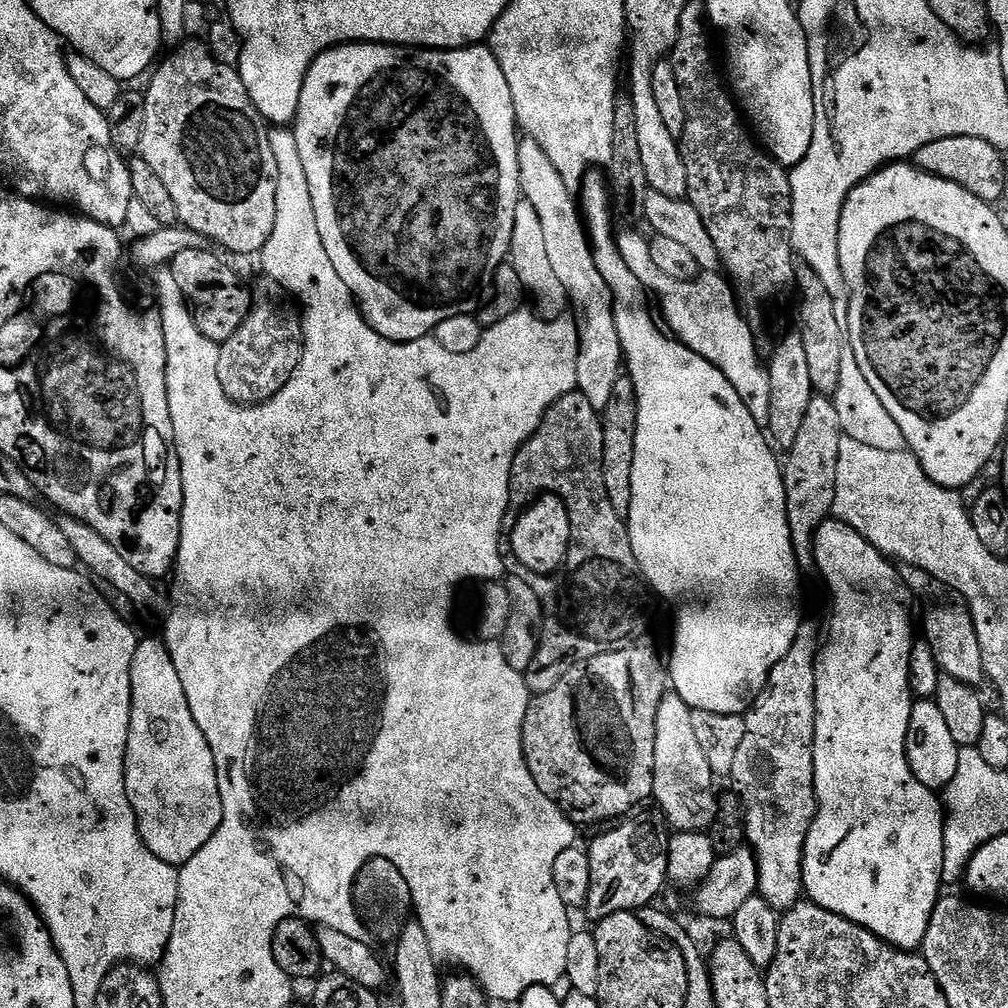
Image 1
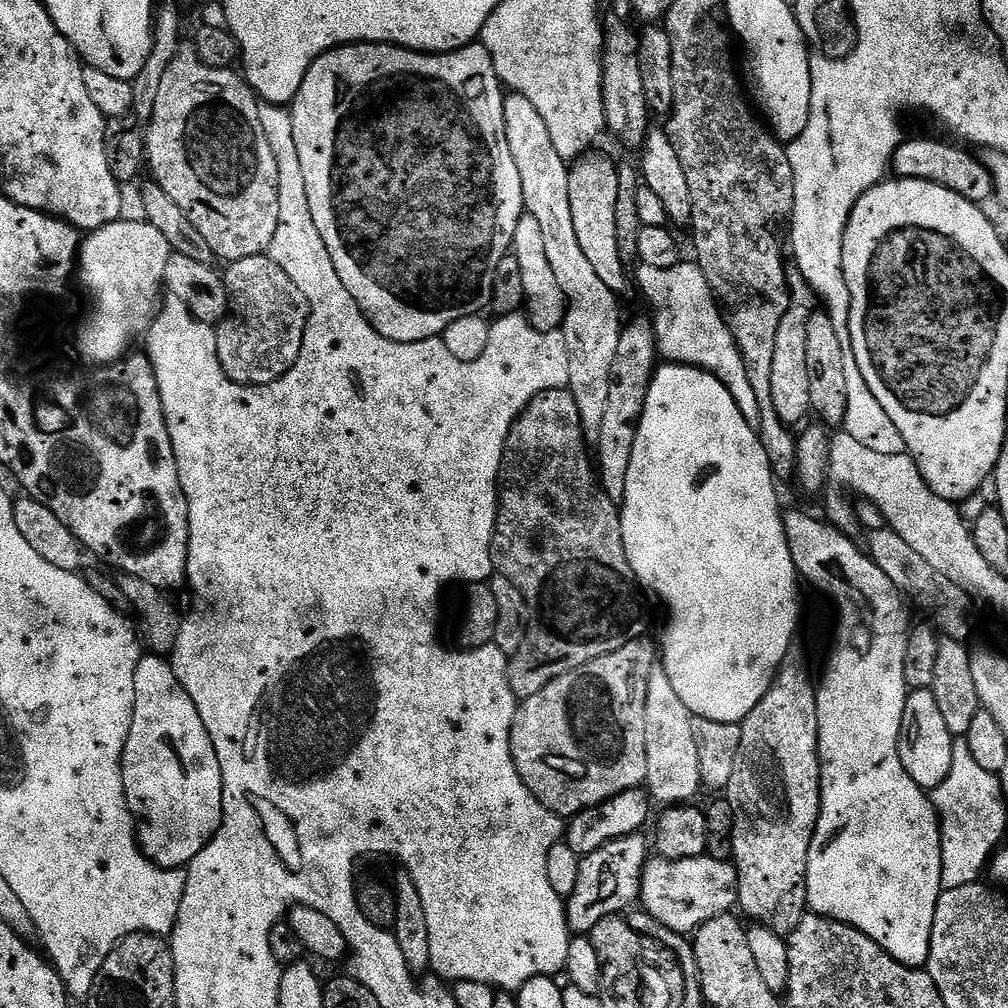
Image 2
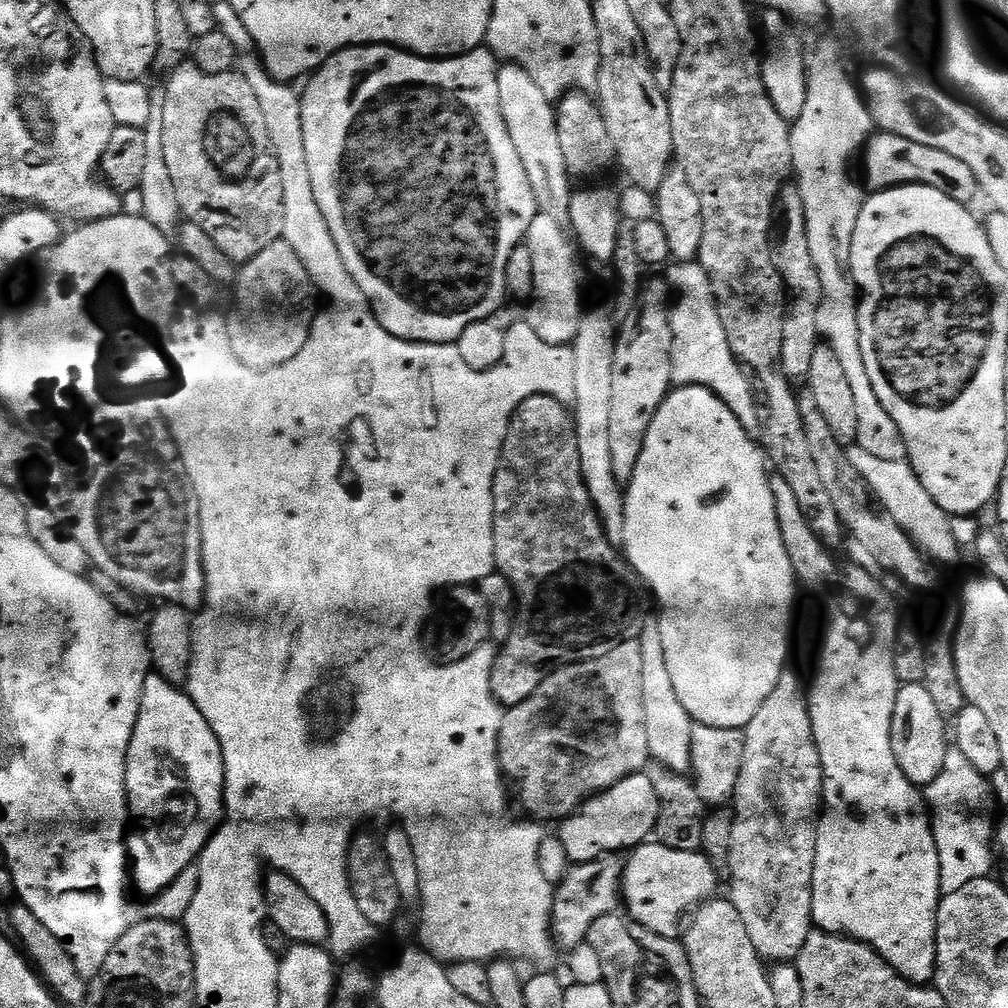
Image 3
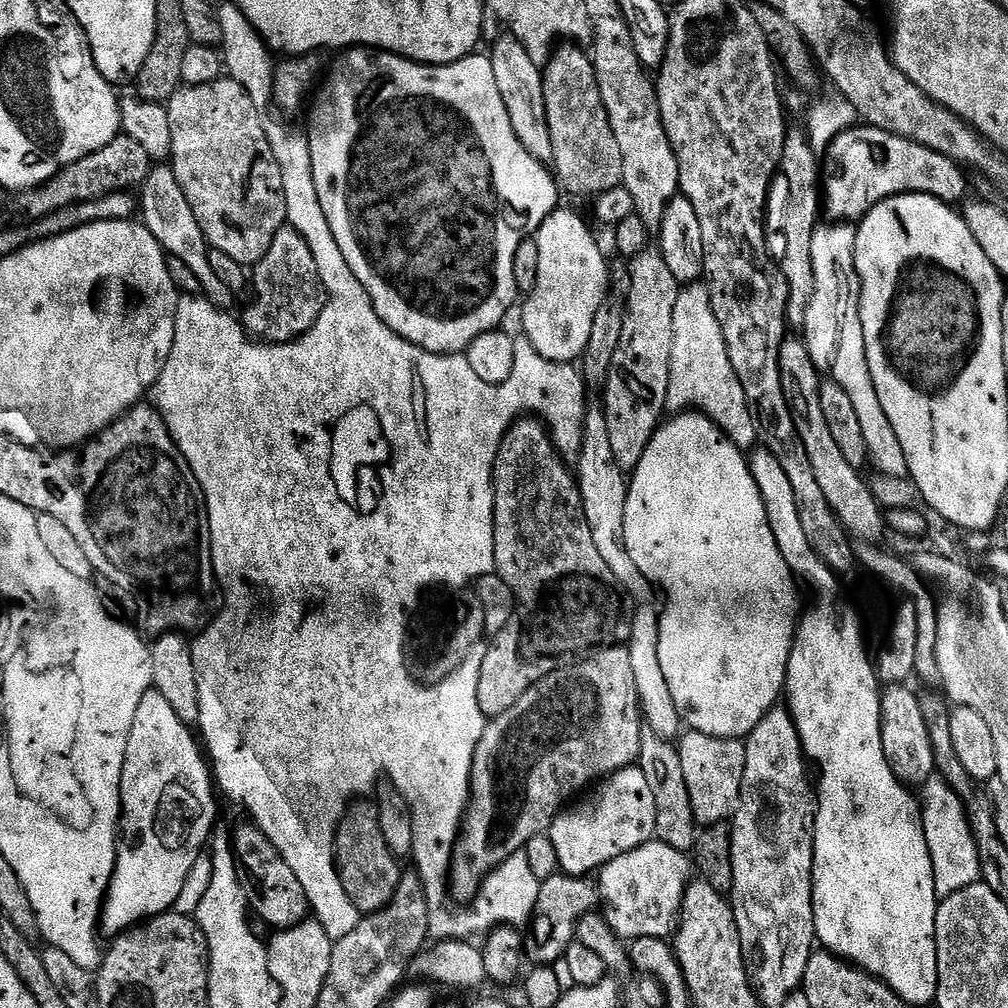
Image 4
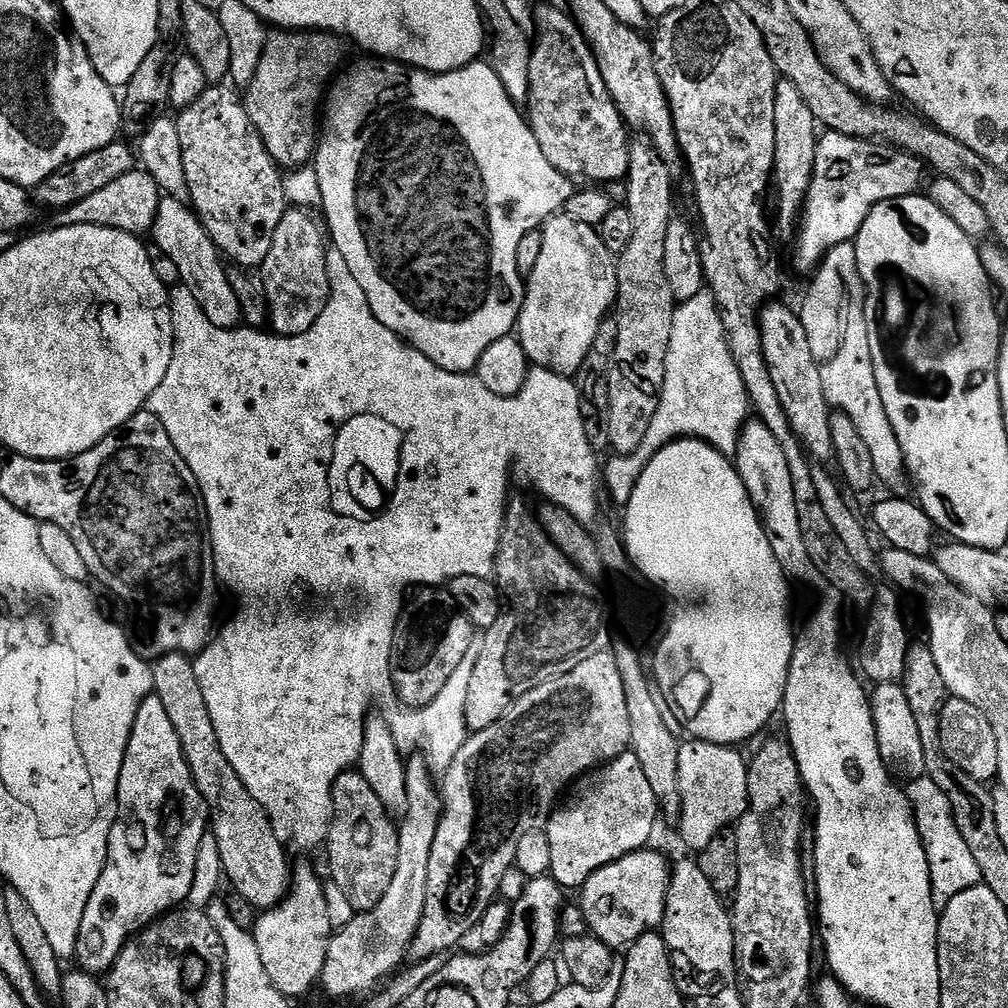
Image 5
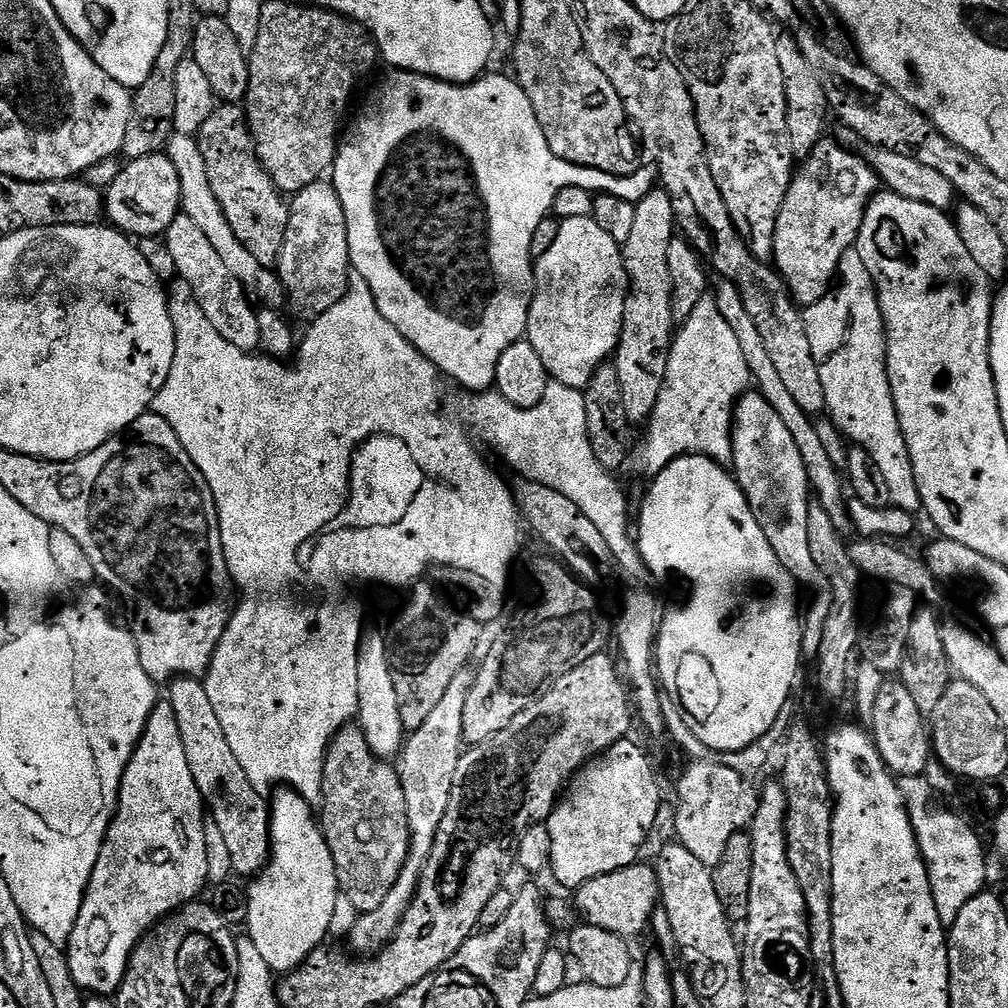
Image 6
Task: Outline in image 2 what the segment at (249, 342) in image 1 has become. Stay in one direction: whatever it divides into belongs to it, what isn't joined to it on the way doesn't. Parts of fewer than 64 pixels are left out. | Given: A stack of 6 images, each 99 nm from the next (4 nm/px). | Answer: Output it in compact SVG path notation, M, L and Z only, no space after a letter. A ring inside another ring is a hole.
M267 254L233 260L225 268L228 269L223 269L222 275L230 311L216 328L218 358L222 362L222 370L226 370L231 380L257 388L282 378L294 366L306 334L308 303L300 287L290 282L290 274L286 274L286 270L282 270L282 266L278 266L278 262Z

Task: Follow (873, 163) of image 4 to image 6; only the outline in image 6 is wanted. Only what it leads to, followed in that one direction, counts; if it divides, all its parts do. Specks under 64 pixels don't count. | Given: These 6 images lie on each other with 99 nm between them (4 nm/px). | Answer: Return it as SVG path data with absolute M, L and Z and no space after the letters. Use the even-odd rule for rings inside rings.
M821 138L801 164L776 215L772 260L792 299L797 305L807 306L833 287L846 250L856 243L868 202L877 191L878 177L863 155L855 156L832 138Z

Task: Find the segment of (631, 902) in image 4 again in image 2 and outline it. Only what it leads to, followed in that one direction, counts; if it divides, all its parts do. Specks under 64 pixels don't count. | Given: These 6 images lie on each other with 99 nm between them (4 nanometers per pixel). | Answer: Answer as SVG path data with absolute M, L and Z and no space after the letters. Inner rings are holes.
M656 854L644 867L638 904L655 920L681 934L695 933L710 918L731 913L737 907L738 878L735 863L715 860L707 854L681 860L668 860Z

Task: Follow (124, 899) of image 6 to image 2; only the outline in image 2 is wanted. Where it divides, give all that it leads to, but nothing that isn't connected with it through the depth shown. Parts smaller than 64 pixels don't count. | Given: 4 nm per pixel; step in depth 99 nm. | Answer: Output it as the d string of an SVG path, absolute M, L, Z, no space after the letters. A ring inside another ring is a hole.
M141 655L134 674L134 694L134 718L120 759L128 809L134 817L141 852L161 870L180 870L216 837L216 831L224 821L218 754L214 754L214 742L210 742L210 734L206 734L206 726L202 726L202 718L190 694L186 694L171 663L163 655Z

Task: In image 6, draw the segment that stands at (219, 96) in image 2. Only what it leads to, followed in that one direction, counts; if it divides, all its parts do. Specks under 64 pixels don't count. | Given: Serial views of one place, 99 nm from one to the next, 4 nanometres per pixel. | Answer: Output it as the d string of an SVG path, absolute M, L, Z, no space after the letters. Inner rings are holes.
M221 103L216 106L206 118L206 122L202 124L198 139L202 158L206 160L206 174L210 178L210 186L214 190L214 196L218 198L218 206L222 206L222 214L226 214L226 222L230 222L230 230L234 230L238 242L242 242L242 246L246 246L246 250L250 250L250 254L254 254L258 262L269 266L275 265L280 254L280 247L284 245L290 204L276 187L270 174L266 174L259 158L256 157L245 109L240 104Z

